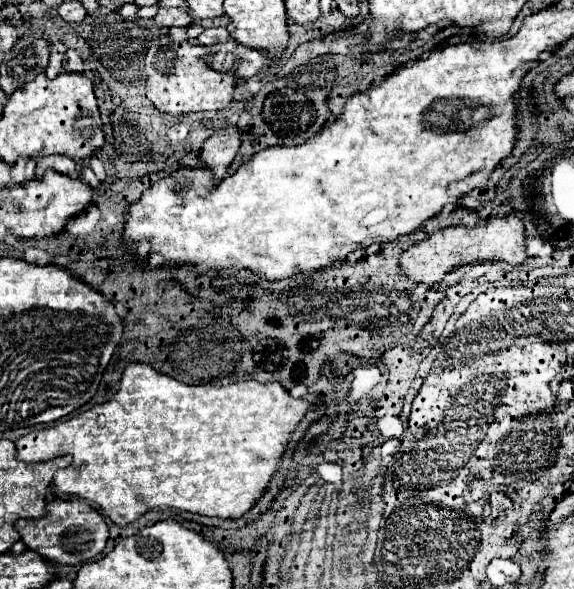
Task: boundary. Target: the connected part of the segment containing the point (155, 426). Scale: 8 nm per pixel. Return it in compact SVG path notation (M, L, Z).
M128 364L116 396L88 412L62 420L56 426L30 432L16 440L22 462L44 462L70 454L72 466L54 474L54 484L80 498L92 500L118 526L126 526L152 508L168 506L214 518L242 518L268 490L270 480L280 468L288 442L312 408L302 398L292 398L278 382L260 384L244 380L228 386L188 386L166 374L156 372L150 364Z

